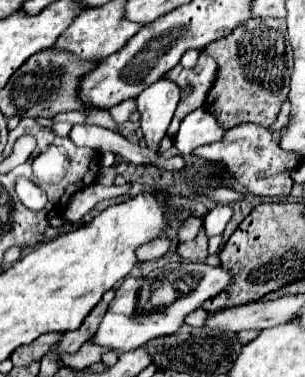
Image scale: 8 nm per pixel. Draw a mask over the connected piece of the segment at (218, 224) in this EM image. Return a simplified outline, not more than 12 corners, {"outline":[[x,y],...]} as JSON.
{"outline":[[216,205],[204,217],[208,239],[220,235],[232,217],[232,207]]}

